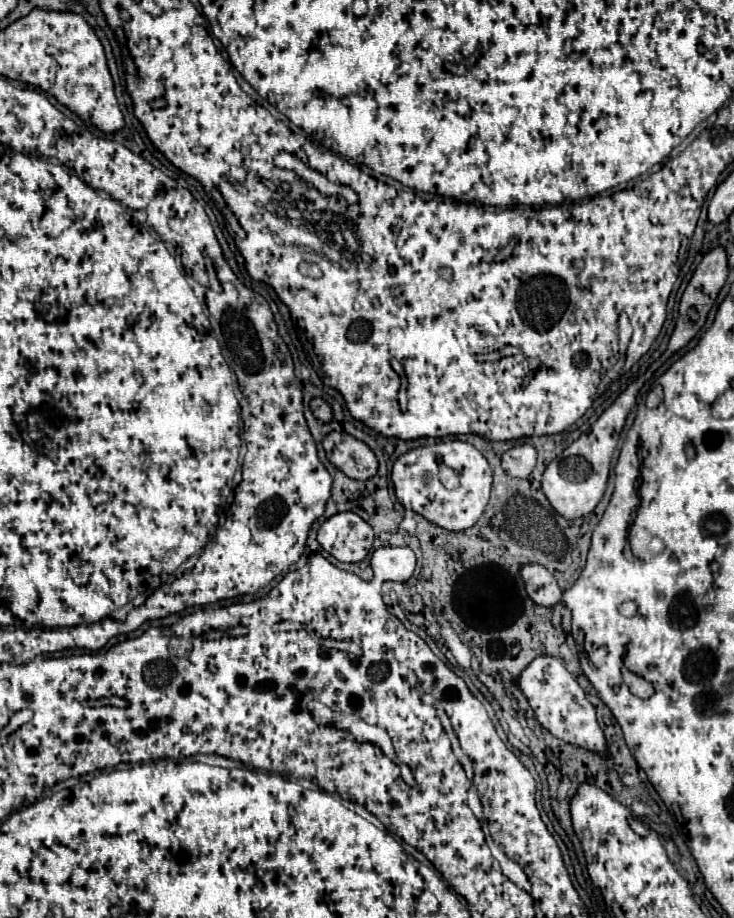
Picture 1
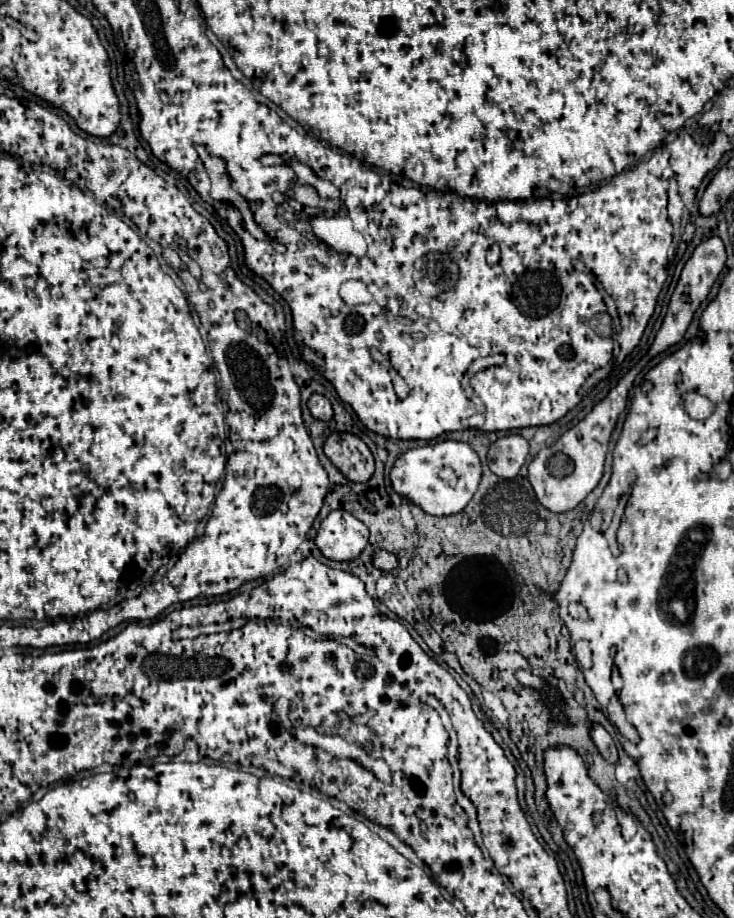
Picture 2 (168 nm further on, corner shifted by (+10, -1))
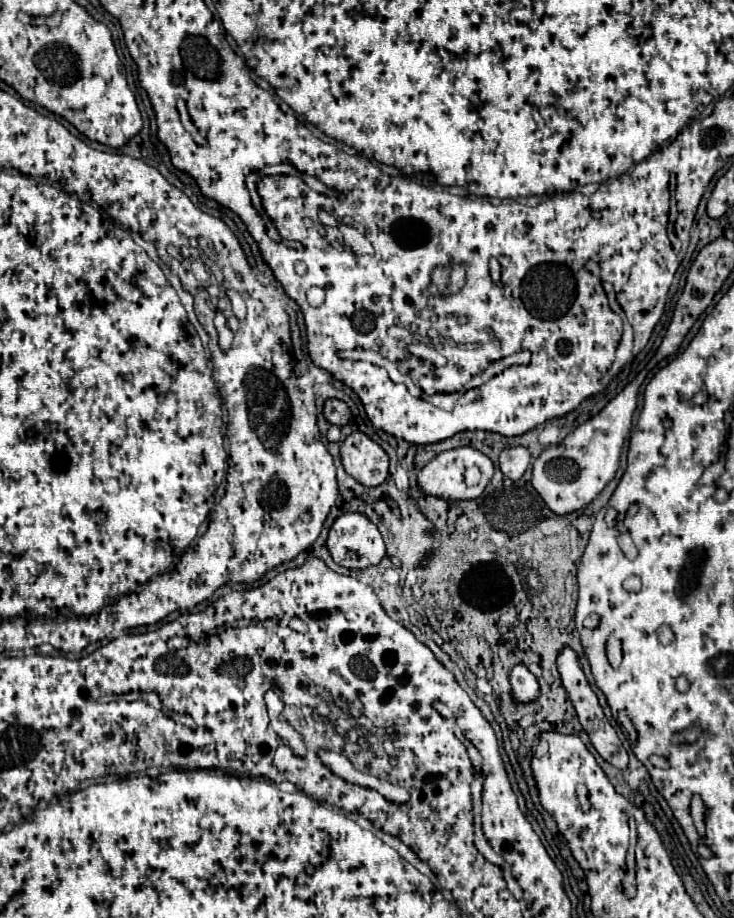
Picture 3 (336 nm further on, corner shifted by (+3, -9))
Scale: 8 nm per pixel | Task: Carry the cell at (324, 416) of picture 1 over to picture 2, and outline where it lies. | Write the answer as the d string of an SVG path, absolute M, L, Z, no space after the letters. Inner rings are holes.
M312 395L308 399L308 409L312 413L312 417L328 423L332 419L332 405L324 395Z

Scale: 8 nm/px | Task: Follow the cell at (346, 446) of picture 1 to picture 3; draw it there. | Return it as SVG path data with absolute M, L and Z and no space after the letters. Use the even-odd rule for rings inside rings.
M351 433L341 445L345 471L365 487L377 487L387 479L389 455L365 433Z

